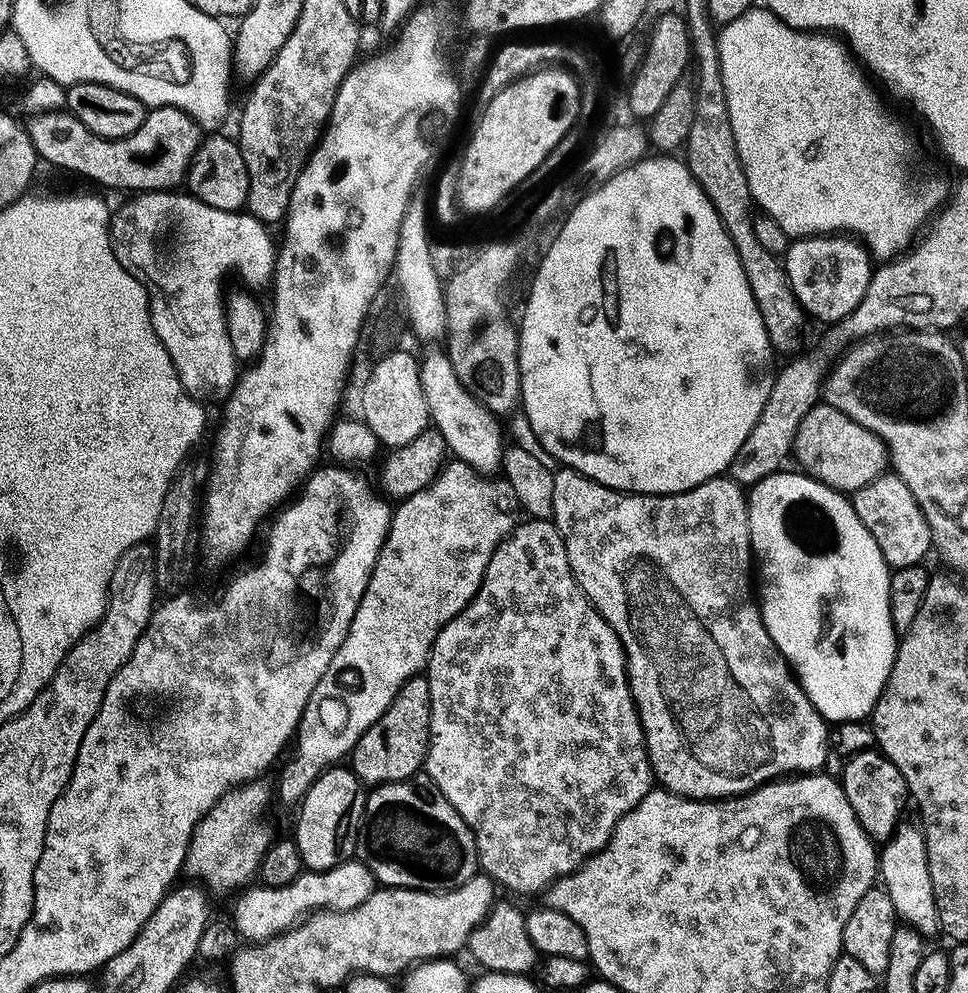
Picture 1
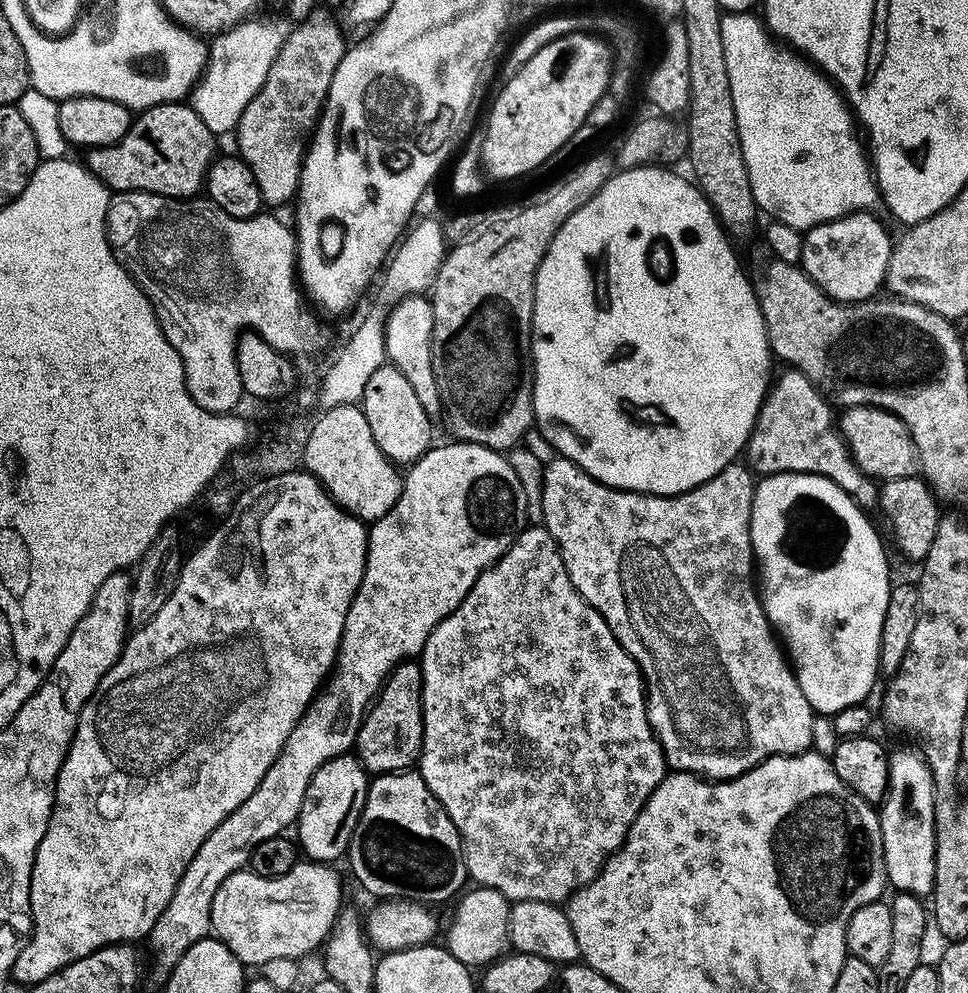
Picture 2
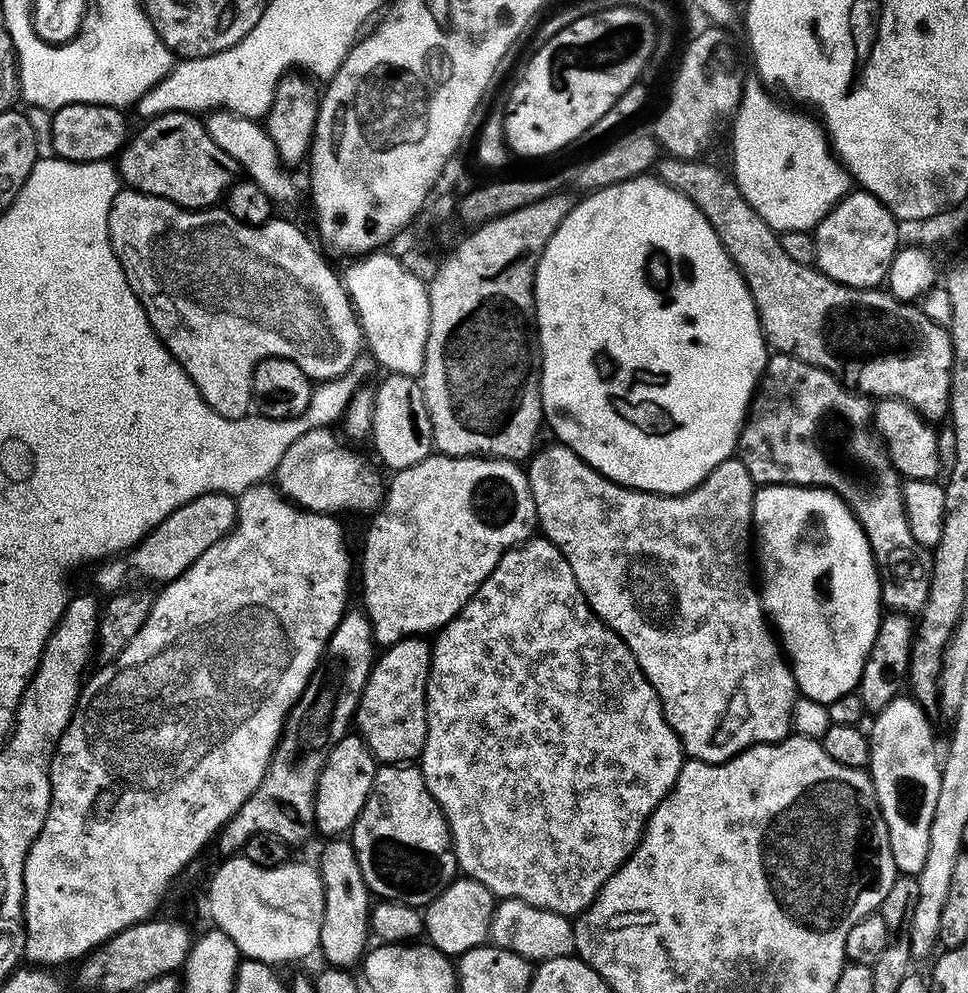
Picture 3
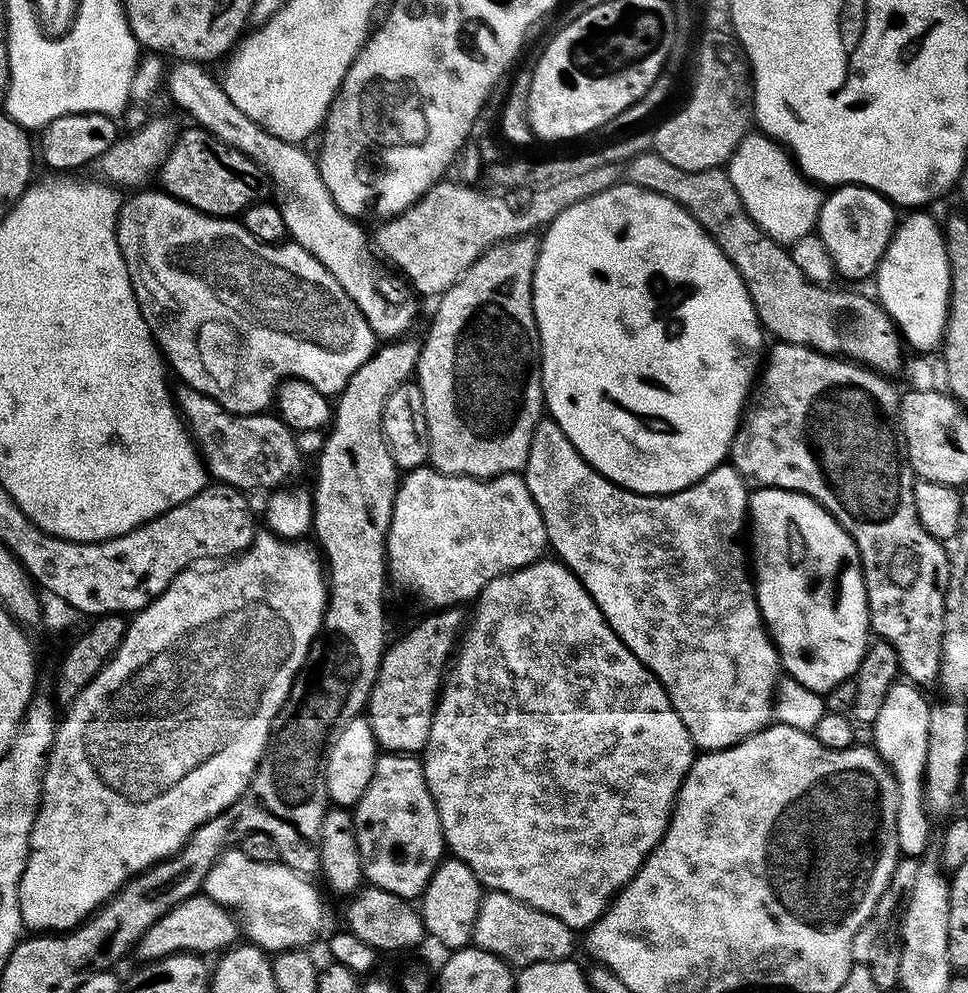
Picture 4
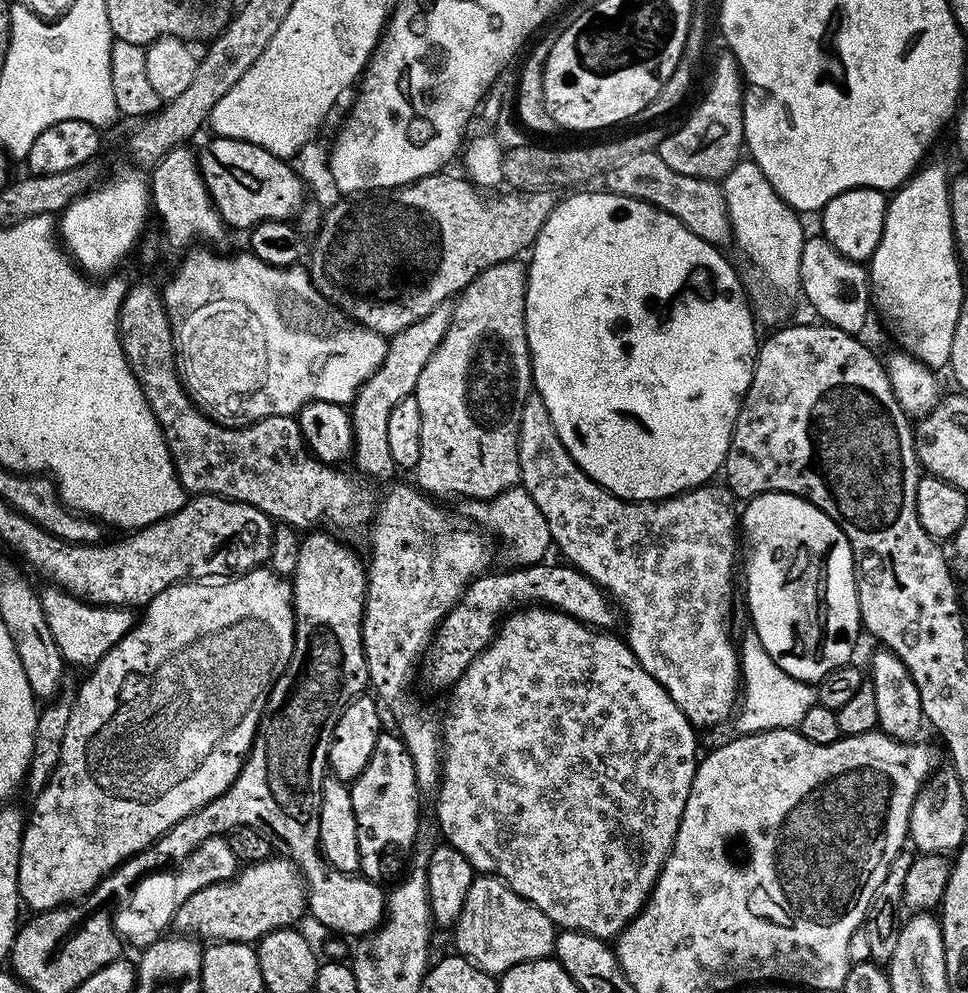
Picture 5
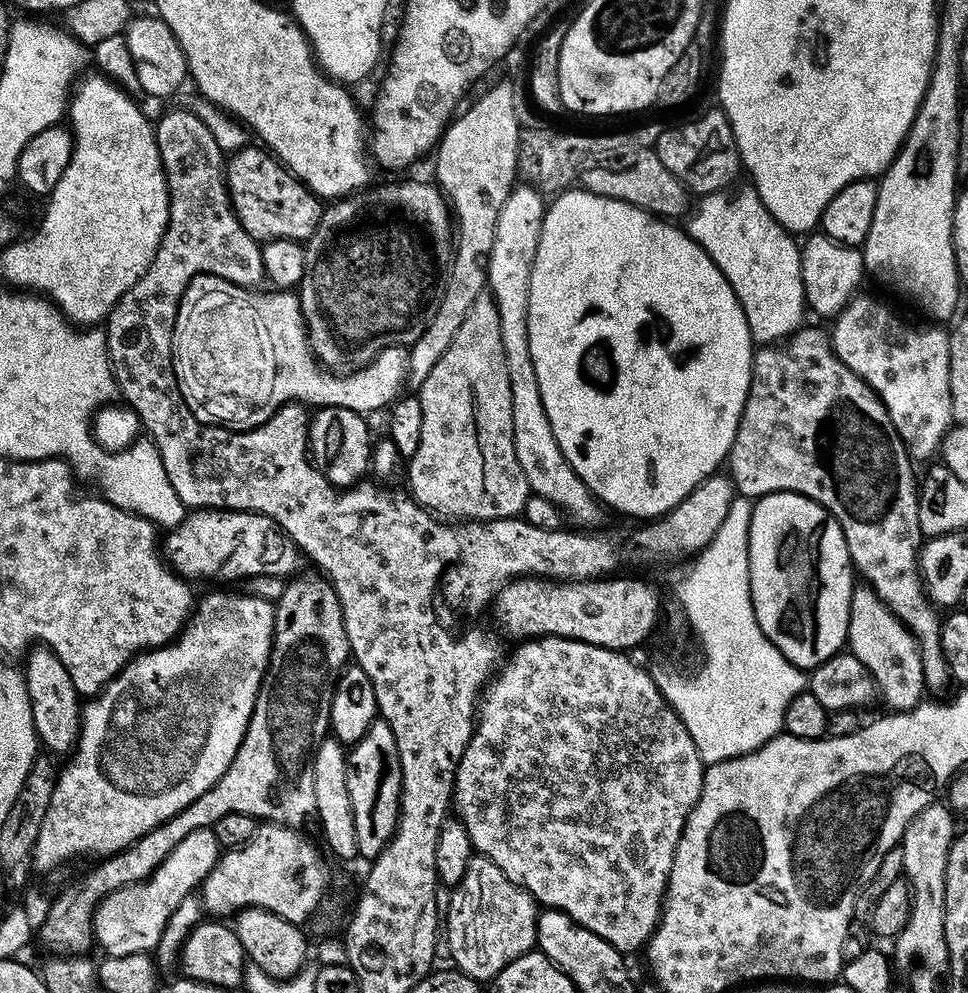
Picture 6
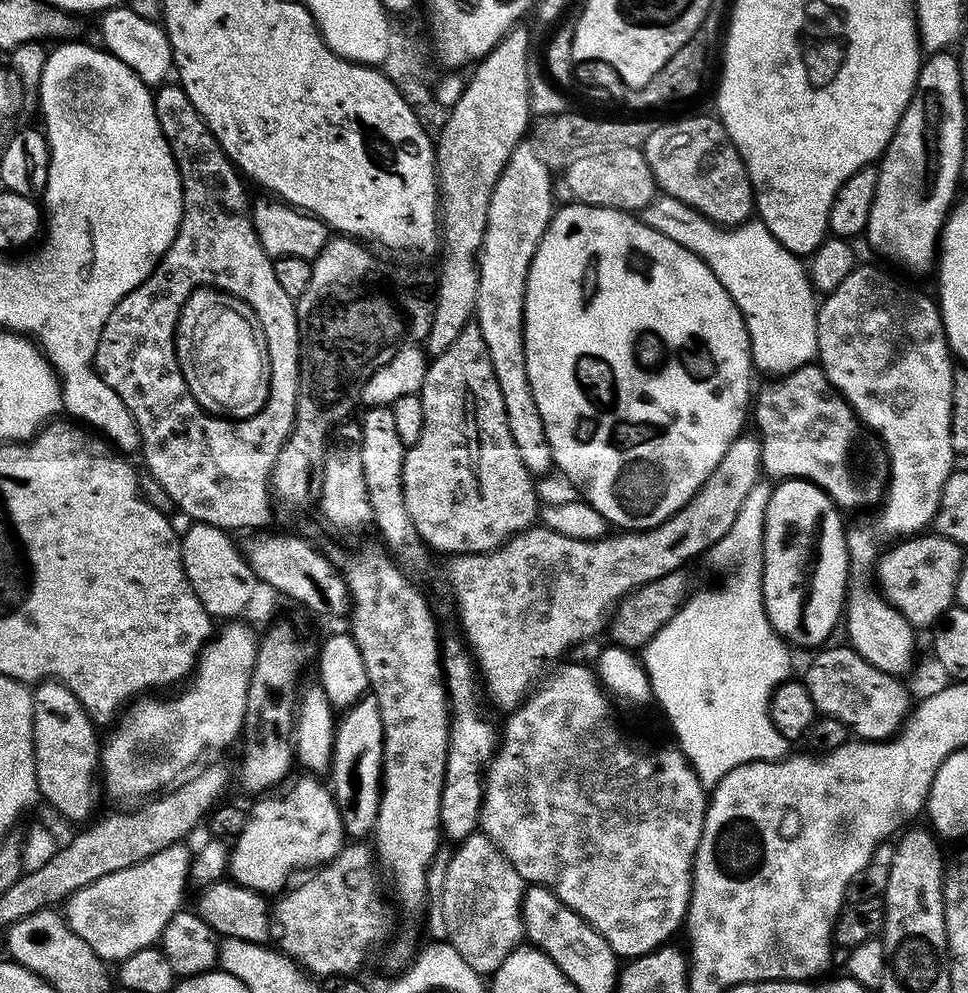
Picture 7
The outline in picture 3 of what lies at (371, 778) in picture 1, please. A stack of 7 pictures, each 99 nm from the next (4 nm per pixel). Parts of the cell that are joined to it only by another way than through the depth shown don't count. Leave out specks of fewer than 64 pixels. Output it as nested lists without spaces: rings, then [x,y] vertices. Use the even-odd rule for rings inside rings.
[[[407,636],[387,645],[375,657],[356,707],[354,728],[381,765],[406,764],[420,759],[426,742],[426,682],[432,645],[423,636]]]

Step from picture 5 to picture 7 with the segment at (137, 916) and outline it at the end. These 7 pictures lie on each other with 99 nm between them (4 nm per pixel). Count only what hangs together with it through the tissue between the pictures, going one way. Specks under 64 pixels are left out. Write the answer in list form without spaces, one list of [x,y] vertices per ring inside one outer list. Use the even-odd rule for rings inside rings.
[[[181,842],[178,844],[172,844],[166,850],[158,850],[158,854],[154,854],[150,858],[146,858],[142,862],[138,862],[134,866],[130,866],[126,870],[118,870],[114,874],[106,874],[106,878],[98,878],[98,882],[94,882],[90,886],[86,886],[82,890],[78,890],[72,895],[66,902],[66,919],[68,924],[74,930],[74,934],[78,934],[86,942],[90,942],[90,946],[98,953],[105,962],[119,962],[124,960],[130,954],[134,954],[138,950],[143,948],[153,947],[159,941],[160,935],[164,932],[164,928],[170,922],[170,918],[176,912],[181,911],[182,905],[180,904],[184,900],[184,887],[189,887],[190,884],[190,869],[194,859],[193,853],[188,852],[187,843]]]

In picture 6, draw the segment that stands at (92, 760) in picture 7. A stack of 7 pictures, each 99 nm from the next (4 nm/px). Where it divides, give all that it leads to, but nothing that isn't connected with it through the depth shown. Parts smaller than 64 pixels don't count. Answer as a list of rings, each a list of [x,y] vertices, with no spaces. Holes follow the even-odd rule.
[[[43,646],[33,647],[23,660],[22,675],[30,698],[37,741],[43,747],[45,744],[49,753],[71,753],[75,749],[76,739],[80,736],[82,697],[77,692],[74,682],[70,682],[70,670],[62,666],[58,654]]]

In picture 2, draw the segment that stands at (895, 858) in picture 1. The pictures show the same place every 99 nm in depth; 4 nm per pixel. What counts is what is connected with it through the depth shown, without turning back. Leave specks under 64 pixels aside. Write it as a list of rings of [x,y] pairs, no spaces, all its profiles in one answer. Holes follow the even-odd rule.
[[[908,748],[893,751],[888,762],[888,793],[878,808],[882,846],[889,885],[896,892],[928,898],[936,865],[936,787],[924,757]]]

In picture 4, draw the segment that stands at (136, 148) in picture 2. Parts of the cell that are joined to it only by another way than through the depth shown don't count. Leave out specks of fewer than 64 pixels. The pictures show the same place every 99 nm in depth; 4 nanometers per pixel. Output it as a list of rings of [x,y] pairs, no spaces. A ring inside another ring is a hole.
[[[191,126],[179,133],[164,163],[158,169],[159,187],[192,208],[211,216],[239,217],[252,204],[269,195],[270,181],[246,154],[216,140],[205,128]]]

